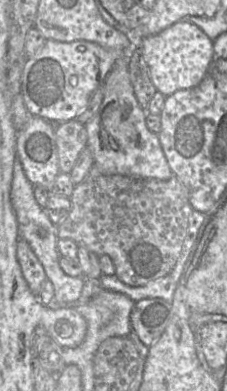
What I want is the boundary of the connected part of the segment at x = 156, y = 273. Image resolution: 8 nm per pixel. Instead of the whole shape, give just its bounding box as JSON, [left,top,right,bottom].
[57,165,194,287]

